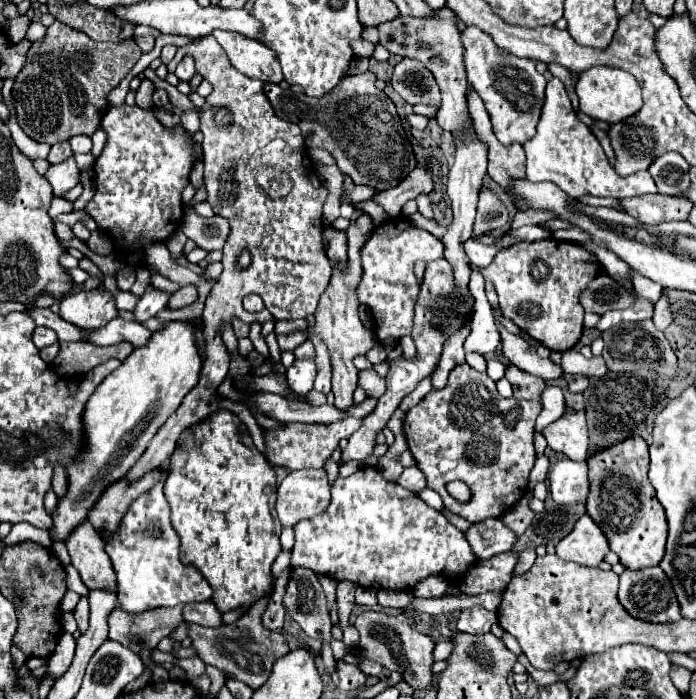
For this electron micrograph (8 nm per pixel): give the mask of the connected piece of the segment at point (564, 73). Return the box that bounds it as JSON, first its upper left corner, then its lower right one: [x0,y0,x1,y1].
[547,64,579,110]

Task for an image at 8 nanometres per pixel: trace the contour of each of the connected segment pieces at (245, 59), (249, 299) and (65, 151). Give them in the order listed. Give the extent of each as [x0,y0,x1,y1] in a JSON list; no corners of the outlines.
[[213,30,283,84],[243,294,265,312],[49,142,73,164]]

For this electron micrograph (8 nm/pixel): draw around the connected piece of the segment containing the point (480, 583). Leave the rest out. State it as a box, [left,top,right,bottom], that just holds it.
[459,550,519,594]

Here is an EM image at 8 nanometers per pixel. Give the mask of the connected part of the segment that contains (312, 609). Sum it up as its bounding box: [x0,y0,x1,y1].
[283,566,331,642]

